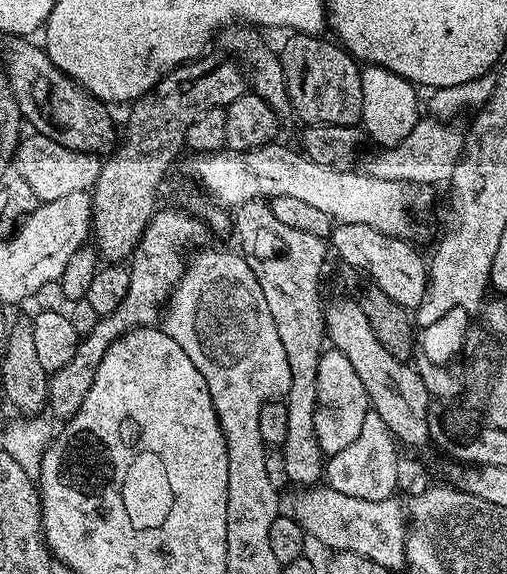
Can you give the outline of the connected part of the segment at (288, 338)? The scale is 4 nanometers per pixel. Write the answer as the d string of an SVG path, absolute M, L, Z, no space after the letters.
M255 199L242 204L234 211L234 231L240 238L239 254L250 265L254 277L262 285L262 293L266 293L266 305L270 305L270 313L274 317L274 325L278 325L278 335L282 337L282 347L286 349L287 360L290 361L292 384L286 398L287 426L286 441L282 448L286 457L286 477L289 484L301 488L319 484L326 475L326 456L318 445L318 434L315 433L315 411L318 399L316 370L319 367L320 356L326 350L326 328L324 325L325 300L320 300L320 274L324 271L324 258L330 255L330 247L322 237L314 237L314 233L306 233L302 229L293 229L274 217L271 202Z

